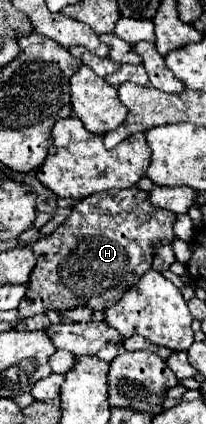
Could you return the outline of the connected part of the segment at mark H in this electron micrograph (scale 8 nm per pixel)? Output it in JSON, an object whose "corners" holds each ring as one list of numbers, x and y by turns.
{"corners":[[136,185,124,191,90,195,72,207,68,219,54,233,40,237,32,245,38,263,30,275,28,295,20,301,18,321,50,309,90,307,96,311,118,303,152,267,154,247,176,241,176,213,156,207,148,195]]}

